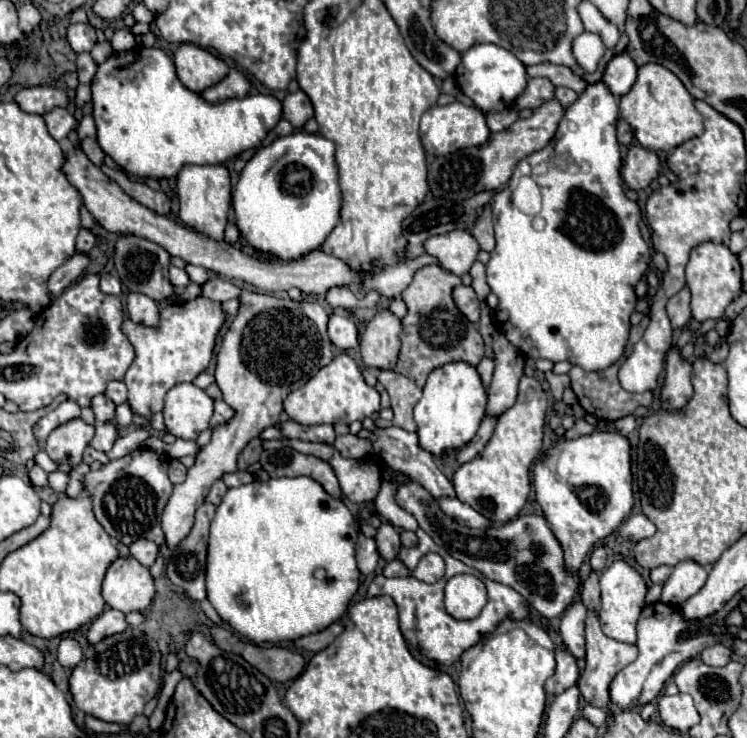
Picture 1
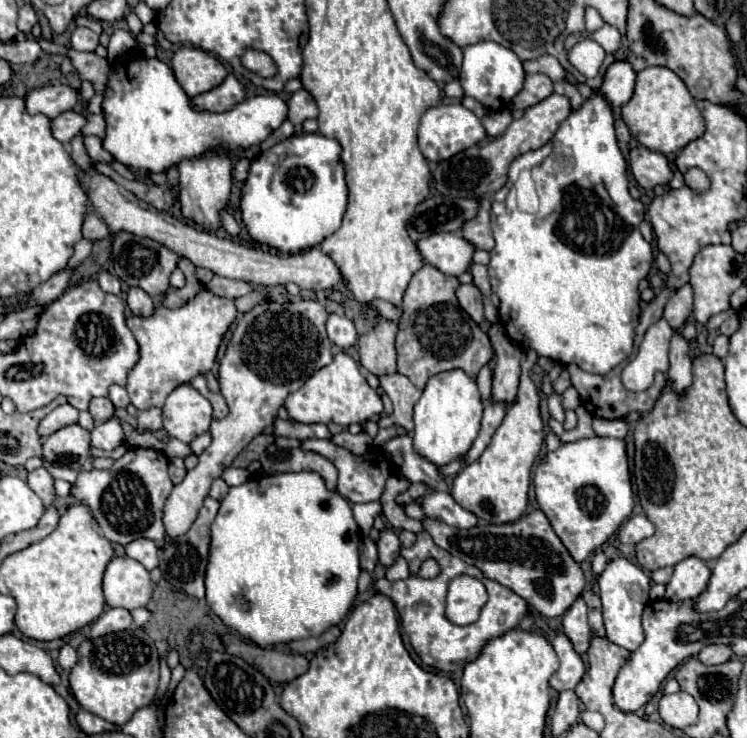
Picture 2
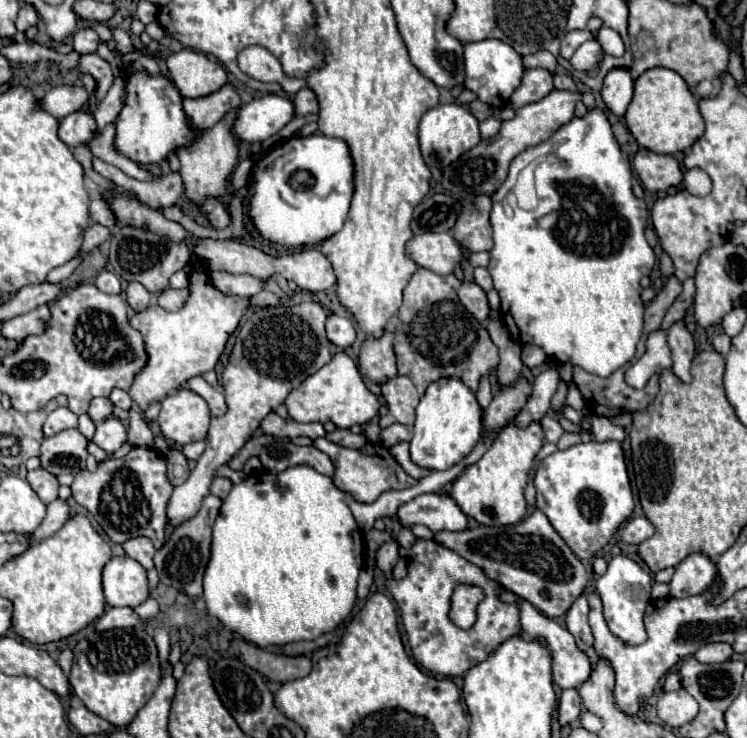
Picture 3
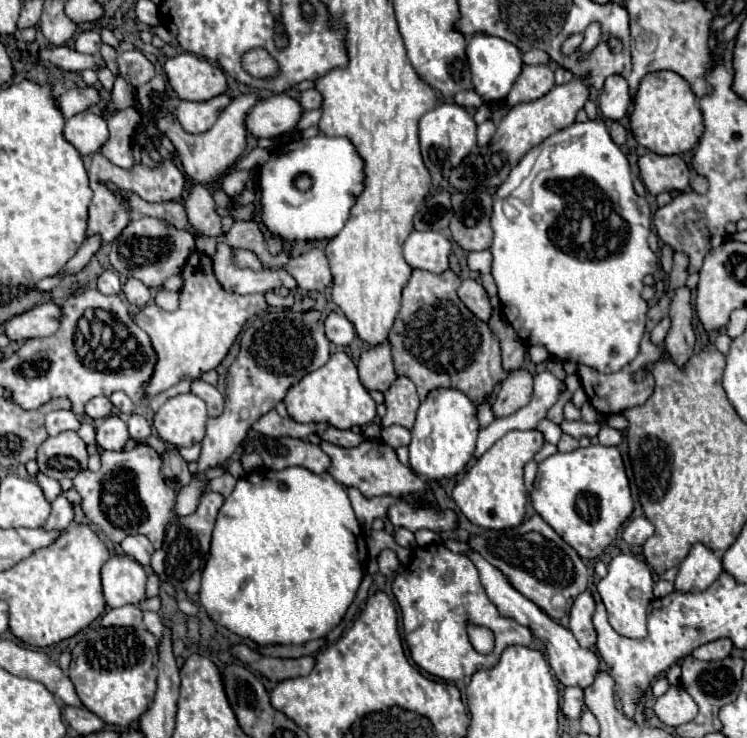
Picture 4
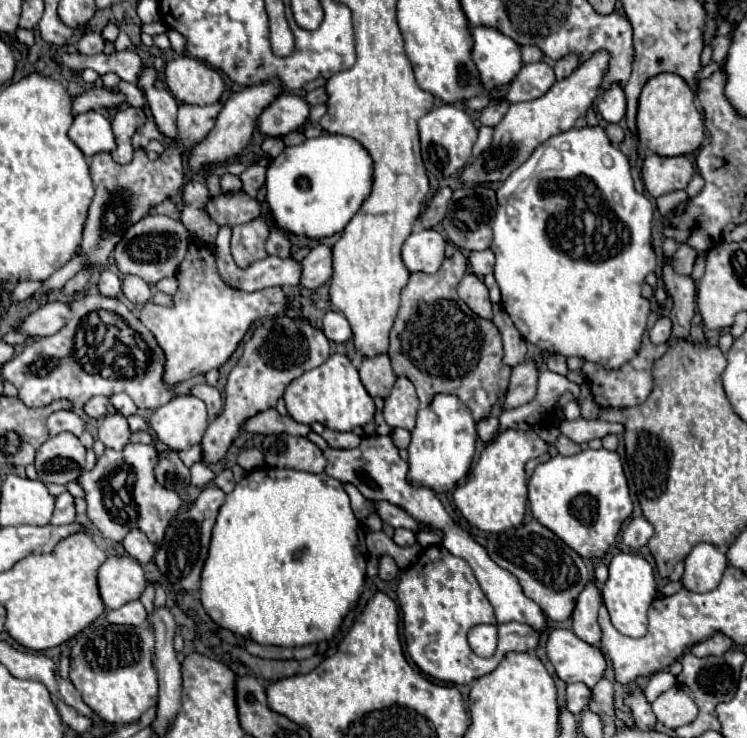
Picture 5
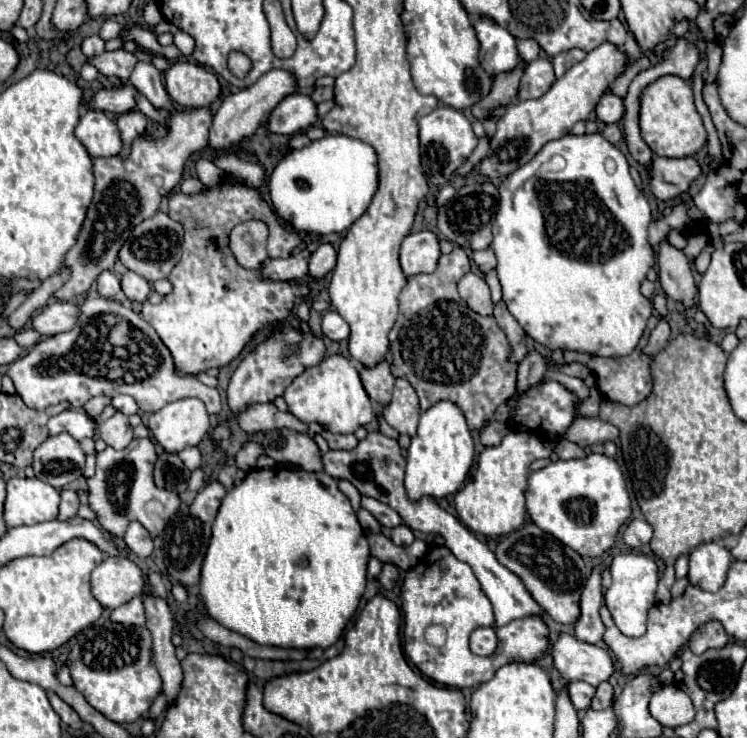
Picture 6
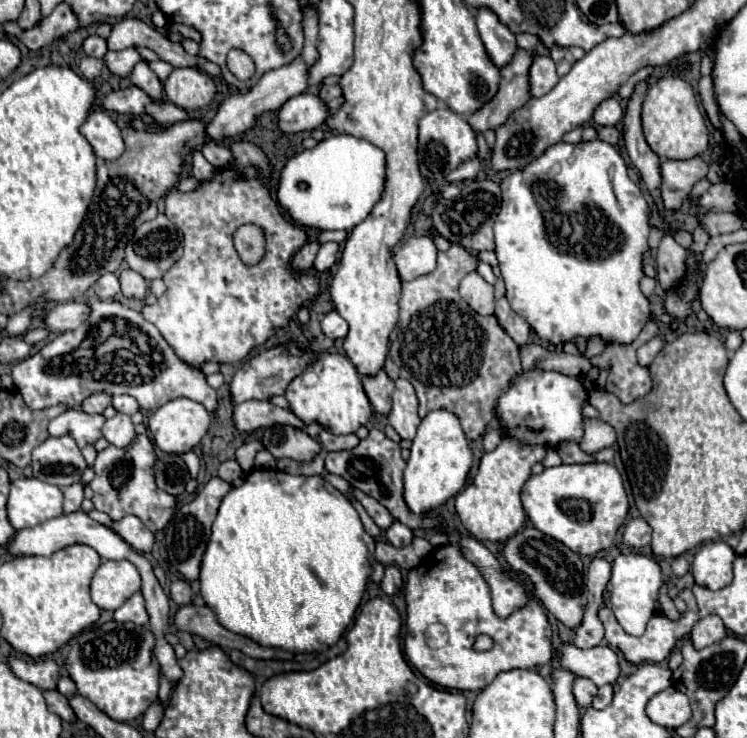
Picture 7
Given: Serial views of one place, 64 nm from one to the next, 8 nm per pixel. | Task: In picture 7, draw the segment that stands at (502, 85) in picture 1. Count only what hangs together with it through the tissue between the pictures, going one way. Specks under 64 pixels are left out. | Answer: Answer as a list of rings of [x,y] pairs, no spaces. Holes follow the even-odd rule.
[[[480,8],[476,12],[476,26],[492,64],[496,68],[508,66],[516,54],[516,36],[488,8]]]

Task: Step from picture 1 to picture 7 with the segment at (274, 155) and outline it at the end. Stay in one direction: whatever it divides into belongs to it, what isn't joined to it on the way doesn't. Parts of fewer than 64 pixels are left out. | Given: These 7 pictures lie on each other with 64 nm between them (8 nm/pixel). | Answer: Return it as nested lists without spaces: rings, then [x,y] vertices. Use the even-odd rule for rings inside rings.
[[[330,134],[282,166],[276,184],[276,200],[298,226],[350,232],[370,214],[382,190],[384,152],[366,140],[348,134]]]

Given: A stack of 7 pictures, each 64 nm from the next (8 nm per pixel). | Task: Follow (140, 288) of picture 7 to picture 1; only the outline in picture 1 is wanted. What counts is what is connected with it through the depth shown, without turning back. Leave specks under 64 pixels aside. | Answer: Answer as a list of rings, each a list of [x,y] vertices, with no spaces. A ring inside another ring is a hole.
[[[144,294],[128,296],[128,314],[130,314],[130,320],[136,324],[144,324],[150,328],[158,328],[158,324],[160,324],[158,304]]]

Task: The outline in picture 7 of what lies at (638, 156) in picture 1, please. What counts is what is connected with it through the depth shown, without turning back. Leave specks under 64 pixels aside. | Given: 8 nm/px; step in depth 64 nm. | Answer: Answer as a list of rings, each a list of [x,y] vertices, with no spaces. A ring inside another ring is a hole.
[[[696,156],[690,160],[664,160],[660,164],[660,176],[662,176],[662,202],[666,208],[676,210],[684,202],[684,198],[690,194],[692,186],[702,180],[708,172],[708,164]]]

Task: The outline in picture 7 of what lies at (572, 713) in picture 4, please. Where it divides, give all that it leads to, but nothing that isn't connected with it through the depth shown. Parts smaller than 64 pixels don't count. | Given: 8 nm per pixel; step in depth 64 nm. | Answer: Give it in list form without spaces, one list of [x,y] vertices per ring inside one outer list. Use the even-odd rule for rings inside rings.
[[[576,678],[572,692],[574,692],[576,704],[582,706],[582,708],[588,708],[588,706],[592,704],[592,698],[596,696],[598,688],[596,688],[588,678]]]

